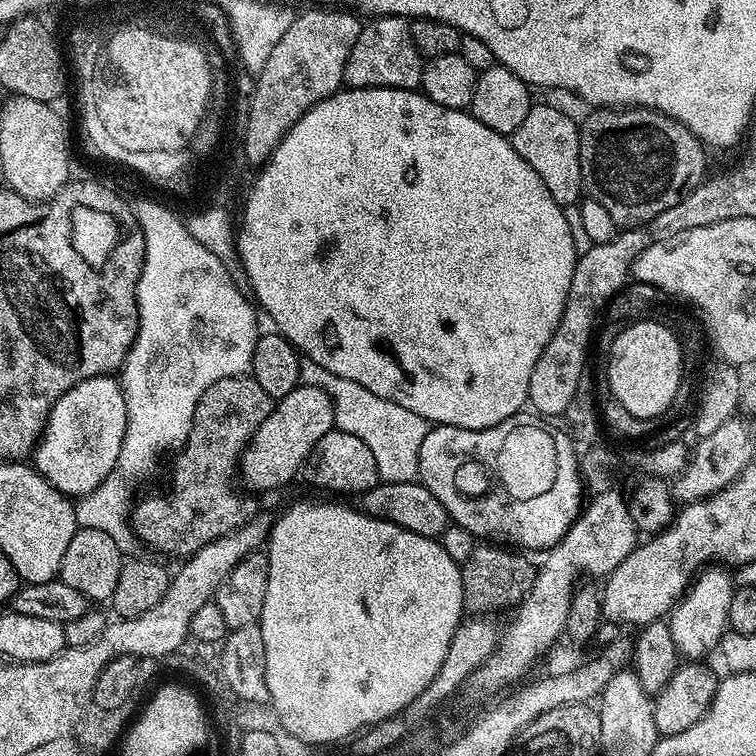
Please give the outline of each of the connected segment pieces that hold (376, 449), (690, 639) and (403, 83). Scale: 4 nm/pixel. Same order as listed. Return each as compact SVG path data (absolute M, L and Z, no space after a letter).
M349 382L348 428L344 432L366 442L370 454L374 454L383 483L410 482L419 477L420 451L429 430L428 421L414 414L414 410L406 410L406 406L398 406L398 402L390 402L386 398L374 398L374 394L370 396L368 390L358 386L358 382Z
M720 566L705 567L667 617L670 634L674 634L674 646L685 661L700 662L705 659L707 652L715 653L719 649L721 638L729 631L728 615L734 580L723 571L727 572Z
M372 18L361 27L358 42L354 42L354 46L348 50L344 84L348 88L415 89L420 83L421 60L421 54L412 41L407 19Z

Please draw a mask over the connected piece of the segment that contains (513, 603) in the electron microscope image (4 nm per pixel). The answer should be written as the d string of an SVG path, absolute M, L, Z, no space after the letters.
M477 546L474 554L463 561L462 590L464 591L464 606L469 613L497 614L503 608L515 609L520 601L528 595L536 580L537 569L524 555L504 546Z

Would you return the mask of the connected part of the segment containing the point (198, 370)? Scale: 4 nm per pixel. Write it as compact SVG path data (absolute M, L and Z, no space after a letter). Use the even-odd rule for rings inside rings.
M152 200L135 201L136 223L144 238L144 254L138 269L140 281L134 284L134 299L140 312L140 329L132 349L124 359L122 387L126 398L126 434L118 454L119 475L140 480L156 468L156 459L167 448L179 449L192 429L198 398L222 378L251 373L251 358L258 337L253 301L240 293L241 285L233 280L226 266L202 242L190 234L187 223L179 220L164 204Z

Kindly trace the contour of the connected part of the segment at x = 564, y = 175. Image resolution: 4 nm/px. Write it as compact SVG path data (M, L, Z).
M537 103L510 139L516 153L532 167L538 178L542 178L542 186L550 190L550 198L554 198L554 202L569 206L581 199L580 130L577 121L572 121L560 108Z

